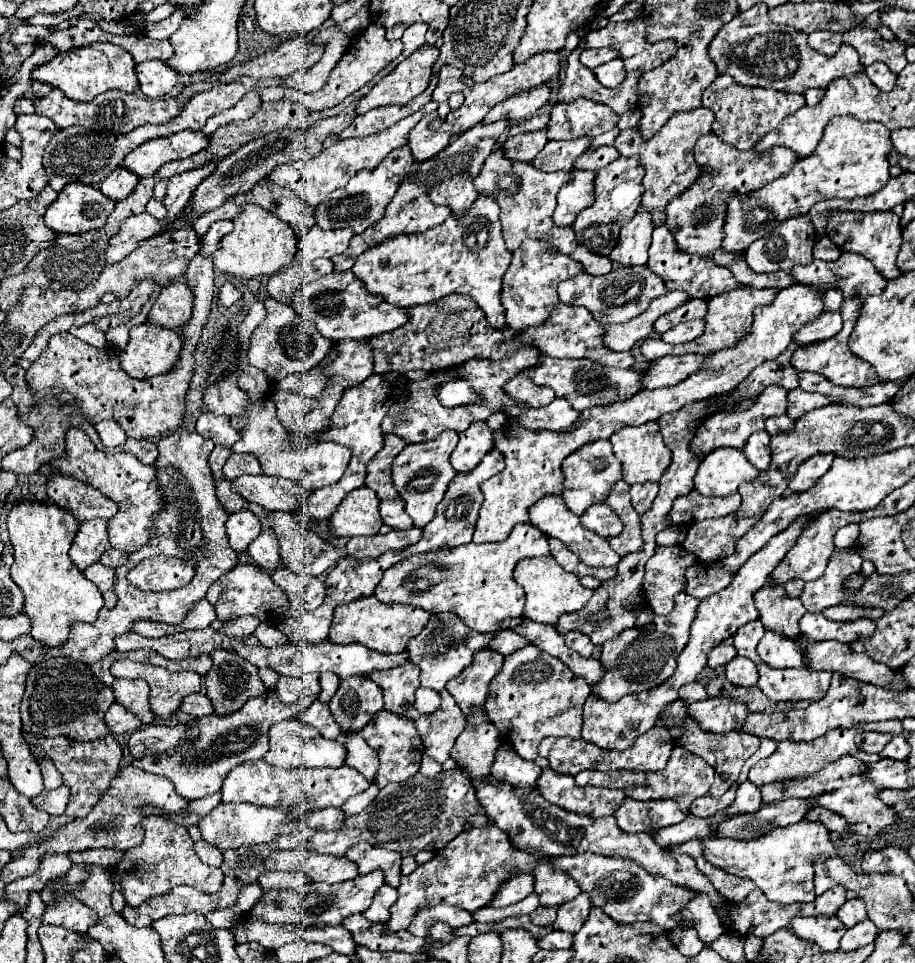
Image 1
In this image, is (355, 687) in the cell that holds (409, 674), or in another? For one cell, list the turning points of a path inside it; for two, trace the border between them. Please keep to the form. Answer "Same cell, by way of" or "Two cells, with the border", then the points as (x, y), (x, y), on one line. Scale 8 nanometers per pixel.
Two cells, with the border (363, 676), (365, 679), (375, 682), (381, 688), (381, 691), (383, 692), (385, 709)

